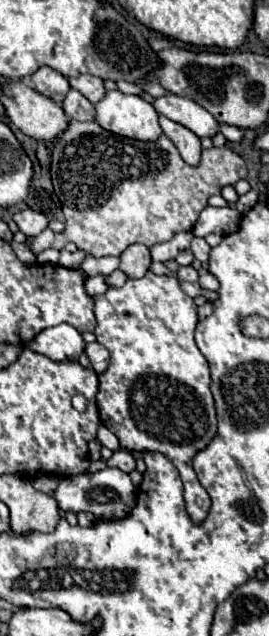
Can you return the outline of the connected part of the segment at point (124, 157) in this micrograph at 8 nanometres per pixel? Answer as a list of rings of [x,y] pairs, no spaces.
[[[72,120],[68,130],[58,138],[52,150],[50,174],[56,196],[64,198],[62,212],[66,218],[66,226],[58,234],[54,234],[52,230],[44,230],[30,242],[30,250],[34,254],[44,248],[62,250],[66,242],[70,242],[68,236],[84,234],[84,250],[100,258],[110,254],[120,256],[134,242],[154,246],[158,242],[170,240],[178,232],[192,230],[200,212],[208,206],[208,198],[212,194],[220,194],[222,186],[236,184],[240,178],[246,178],[246,164],[230,148],[210,148],[202,150],[200,164],[192,168],[184,164],[184,160],[176,152],[176,146],[166,136],[160,136],[160,140],[156,142],[140,142],[116,136],[104,130],[98,122]]]

